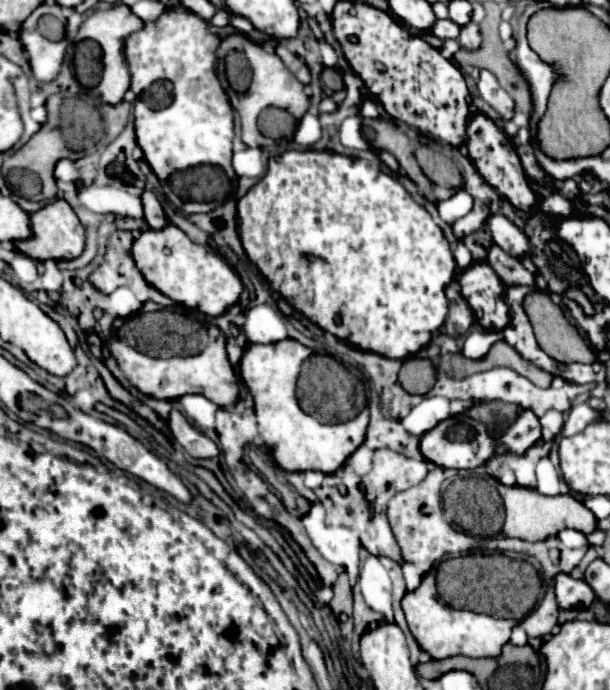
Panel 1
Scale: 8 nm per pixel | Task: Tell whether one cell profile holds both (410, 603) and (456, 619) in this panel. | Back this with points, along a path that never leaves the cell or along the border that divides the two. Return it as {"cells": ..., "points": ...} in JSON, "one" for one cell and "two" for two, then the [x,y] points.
{"cells":"one","points":[[450,630]]}

